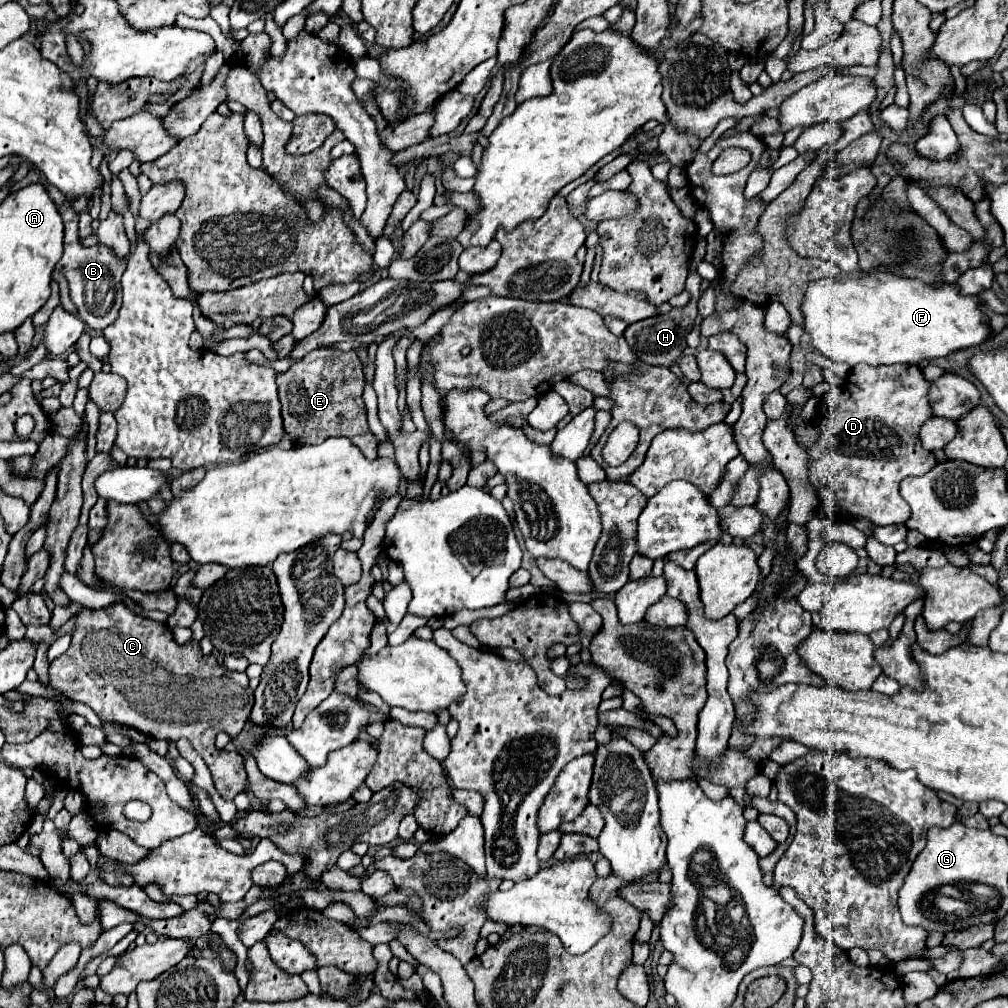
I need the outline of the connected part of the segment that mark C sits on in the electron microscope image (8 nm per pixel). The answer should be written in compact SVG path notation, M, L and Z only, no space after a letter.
M122 603L104 609L88 609L88 607L82 609L82 613L66 621L60 633L54 633L52 639L58 639L60 635L70 631L72 631L72 643L68 651L50 663L50 685L54 689L58 689L72 701L92 707L102 721L120 723L154 739L168 739L168 741L178 741L182 737L190 739L194 749L210 767L212 781L226 801L232 801L240 791L244 791L246 771L242 765L242 757L238 753L218 751L214 743L220 731L232 737L236 737L242 731L242 727L250 719L250 711L254 705L254 691L248 685L246 673L228 671L224 665L216 661L212 653L210 655L202 653L200 639L204 637L204 629L200 619L194 621L192 641L186 645L178 645L172 639L172 631L166 625L134 615Z

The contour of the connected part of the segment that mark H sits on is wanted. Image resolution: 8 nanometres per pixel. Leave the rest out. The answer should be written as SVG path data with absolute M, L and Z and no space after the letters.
M691 269L685 283L685 290L690 292L690 303L682 309L670 309L664 315L654 315L642 321L636 321L632 325L628 325L624 339L630 347L634 347L634 353L638 353L638 359L646 365L664 365L664 367L672 367L678 357L682 357L684 349L686 349L686 335L692 331L694 319L698 315L698 297L700 297L700 277L698 277L697 269Z

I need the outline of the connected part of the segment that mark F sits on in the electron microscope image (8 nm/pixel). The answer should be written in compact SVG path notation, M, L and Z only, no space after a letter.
M886 271L864 273L862 277L850 277L846 281L838 279L818 279L808 285L802 299L802 315L804 315L804 333L810 337L810 345L826 355L834 363L846 363L850 367L858 363L866 365L892 365L892 363L908 363L916 365L922 359L938 359L962 347L980 345L990 327L982 323L984 305L978 297L960 295L956 283L946 285L928 285L920 279L908 279Z

